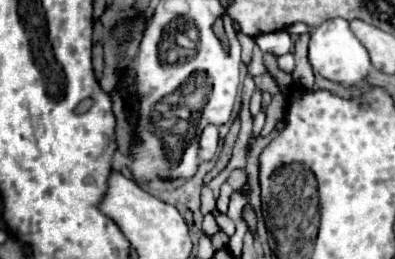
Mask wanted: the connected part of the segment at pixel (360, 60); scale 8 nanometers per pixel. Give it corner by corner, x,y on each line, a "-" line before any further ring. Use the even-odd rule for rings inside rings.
340,17
338,19
328,19
312,31
308,57
310,57
310,63
312,63
316,73
320,73
322,77
326,77
330,81
342,83
342,85
354,85
354,83
362,81
372,69
366,47
354,37
354,33
350,31
348,21
340,19

